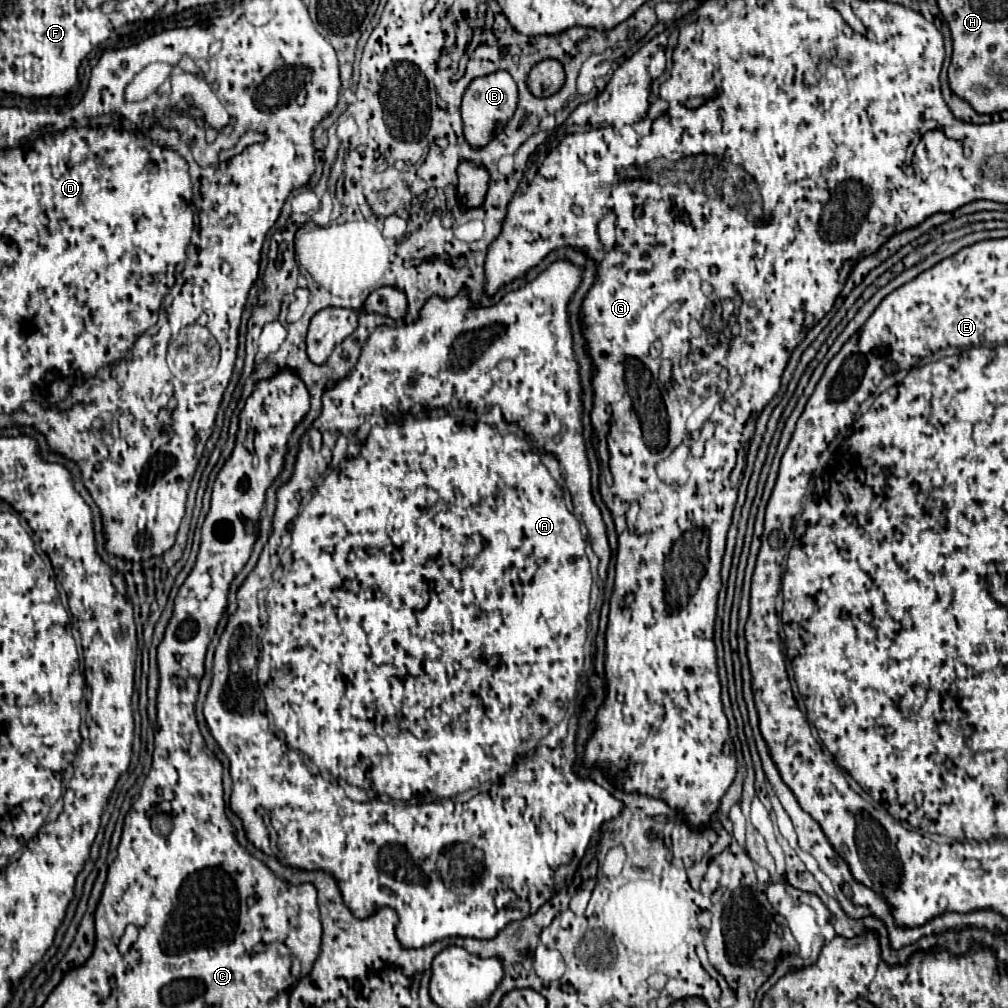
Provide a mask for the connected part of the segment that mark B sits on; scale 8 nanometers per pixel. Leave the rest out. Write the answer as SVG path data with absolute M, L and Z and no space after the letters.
M498 70L488 76L474 78L468 84L462 98L462 122L464 122L464 136L468 144L474 148L486 146L488 140L494 136L496 128L506 124L506 120L514 116L516 102L518 102L518 88L514 78L506 70Z

